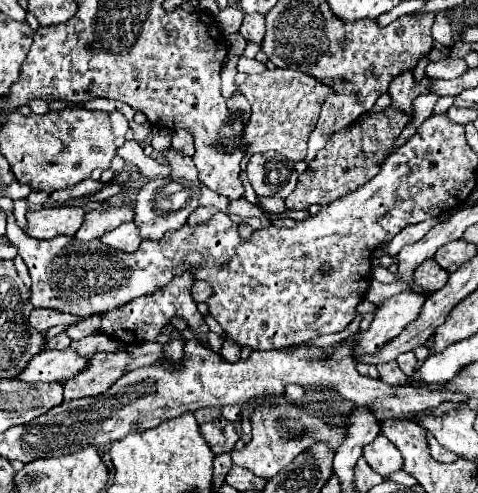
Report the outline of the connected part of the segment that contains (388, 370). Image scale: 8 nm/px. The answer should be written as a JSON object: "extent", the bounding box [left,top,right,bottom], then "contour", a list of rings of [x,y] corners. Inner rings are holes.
{"extent":[377,361,407,385],"contour":[[[391,361],[391,363],[383,363],[383,365],[377,365],[377,371],[381,375],[381,379],[389,385],[403,385],[407,381],[407,375],[399,369],[397,361]]]}

